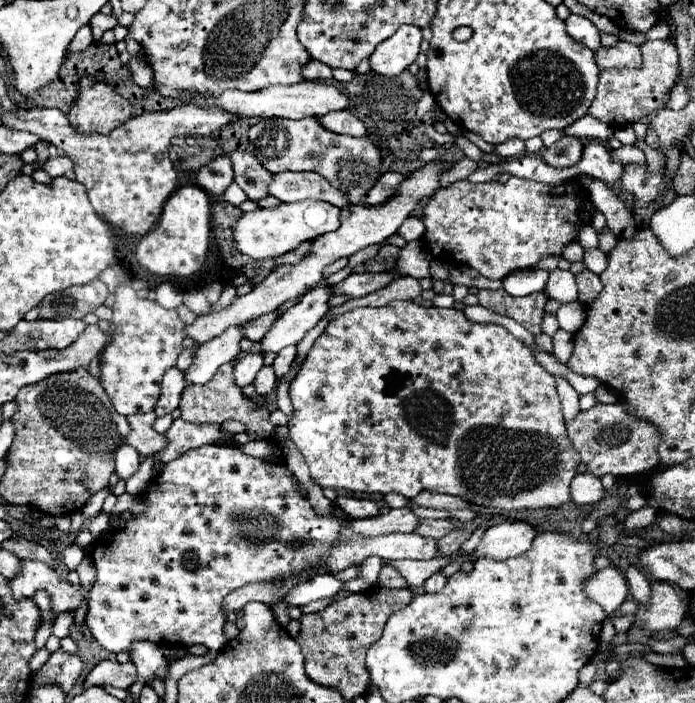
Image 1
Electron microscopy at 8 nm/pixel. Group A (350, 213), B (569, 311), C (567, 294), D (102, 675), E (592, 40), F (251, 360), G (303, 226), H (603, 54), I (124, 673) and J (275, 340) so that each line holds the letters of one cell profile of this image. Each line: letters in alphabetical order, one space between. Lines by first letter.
A
B
C
D I
E
F
G
H
J

